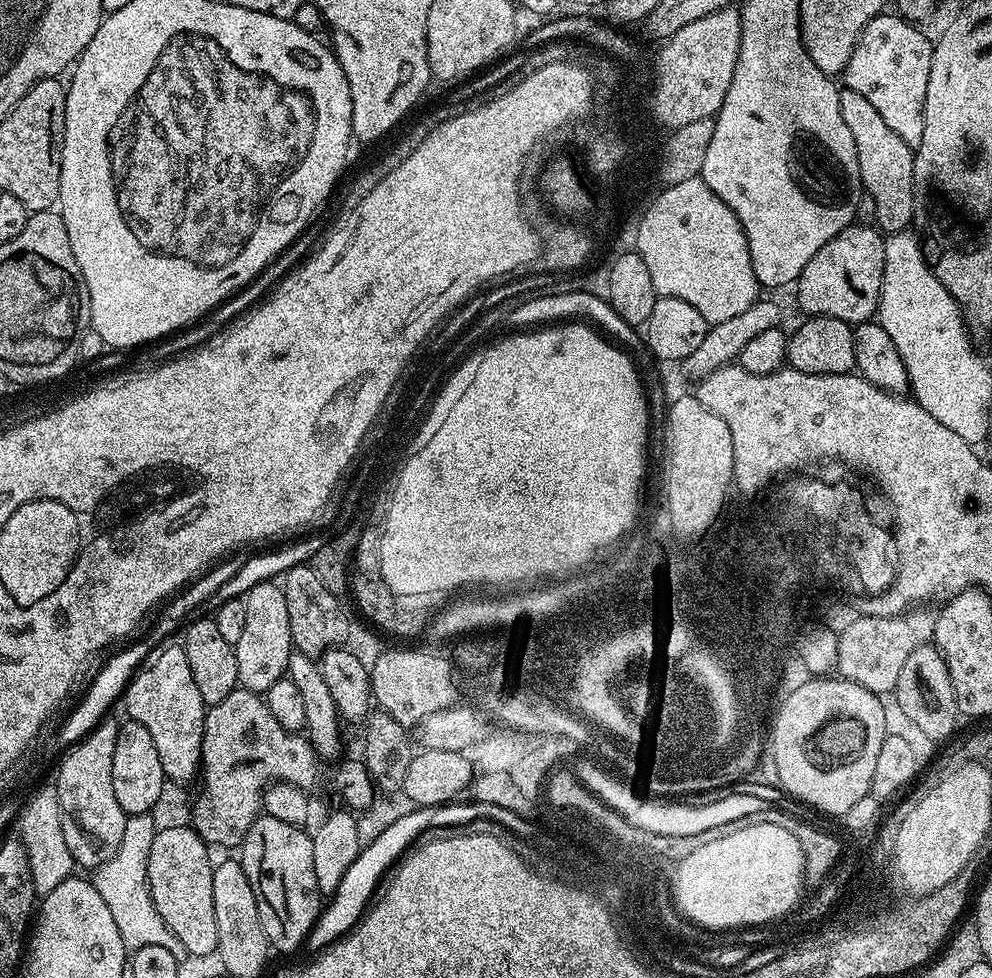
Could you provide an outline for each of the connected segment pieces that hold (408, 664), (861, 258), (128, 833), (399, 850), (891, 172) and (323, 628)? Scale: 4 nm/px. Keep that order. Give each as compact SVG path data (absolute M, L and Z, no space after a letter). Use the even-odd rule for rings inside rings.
M420 648L384 650L370 668L370 696L375 707L385 712L405 730L412 730L420 719L457 703L456 684L452 681L454 664L447 655L423 652Z
M853 222L802 270L800 279L794 285L796 300L808 316L829 316L853 326L871 321L877 315L880 306L880 291L884 277L884 242L885 237L875 227Z
M151 815L129 816L126 830L122 830L122 842L114 854L100 868L95 869L91 877L92 885L102 894L102 902L106 902L114 922L118 925L118 934L122 934L125 949L135 950L142 946L162 946L170 950L179 961L185 959L186 953L182 942L169 930L166 922L162 922L162 914L153 906L150 898L150 886L146 866L150 858L150 842L154 842L158 824L152 821Z
M477 801L468 802L464 804L449 802L441 805L417 807L408 815L404 815L393 822L370 846L361 849L358 858L354 860L350 869L346 870L345 877L339 882L338 890L332 893L317 917L316 924L308 934L307 948L314 950L313 952L323 951L329 945L336 943L345 933L351 931L360 922L367 906L371 903L373 889L377 886L380 878L389 867L390 870L399 861L399 858L419 839L423 832L436 827L454 827L457 822L464 820L464 816L476 814L478 817L480 812L506 811L506 808L500 808L500 806L494 804ZM411 843L412 845L410 845Z
M846 87L840 88L838 106L842 106L842 118L846 121L854 146L858 150L860 183L863 191L874 198L875 227L881 233L905 231L913 223L914 214L914 150L886 126L882 114L874 110L874 105L863 94Z
M308 562L296 564L282 573L279 581L282 594L286 594L286 610L290 614L290 634L295 651L320 658L330 648L345 643L350 616L344 613L341 597L322 587Z

